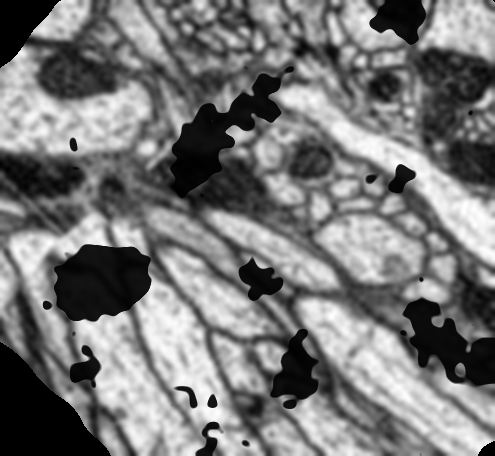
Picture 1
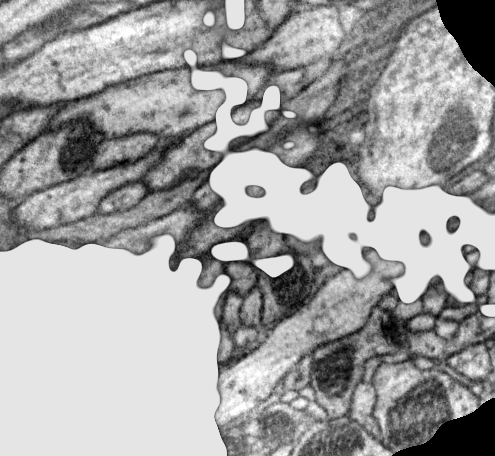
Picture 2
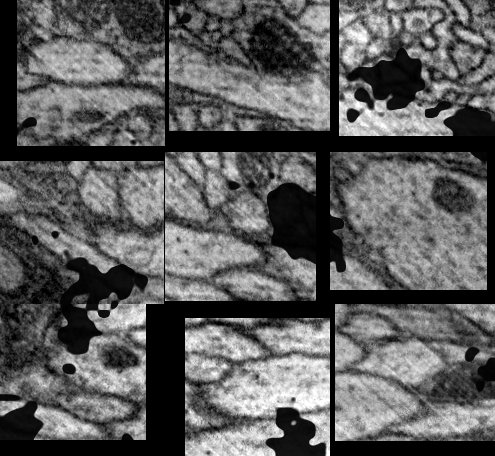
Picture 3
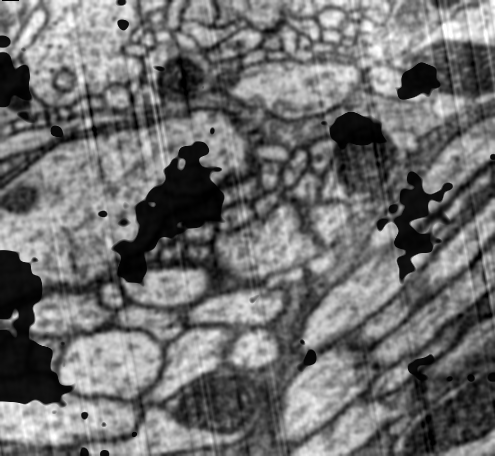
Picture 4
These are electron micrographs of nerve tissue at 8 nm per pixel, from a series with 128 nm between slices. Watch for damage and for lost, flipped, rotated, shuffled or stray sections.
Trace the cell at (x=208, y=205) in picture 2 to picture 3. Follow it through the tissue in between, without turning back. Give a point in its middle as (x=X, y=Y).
(x=251, y=286)

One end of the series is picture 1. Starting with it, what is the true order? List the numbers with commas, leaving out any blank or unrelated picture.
1, 2, 3, 4

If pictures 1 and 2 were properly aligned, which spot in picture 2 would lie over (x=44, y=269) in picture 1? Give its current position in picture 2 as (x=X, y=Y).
(x=257, y=4)

